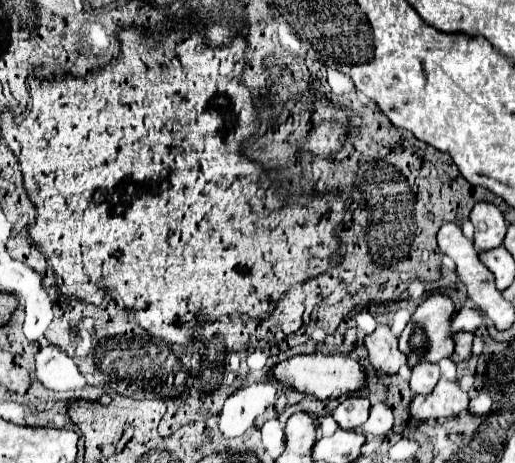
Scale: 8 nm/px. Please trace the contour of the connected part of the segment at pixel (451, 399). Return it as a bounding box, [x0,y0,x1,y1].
[409,377,469,421]

